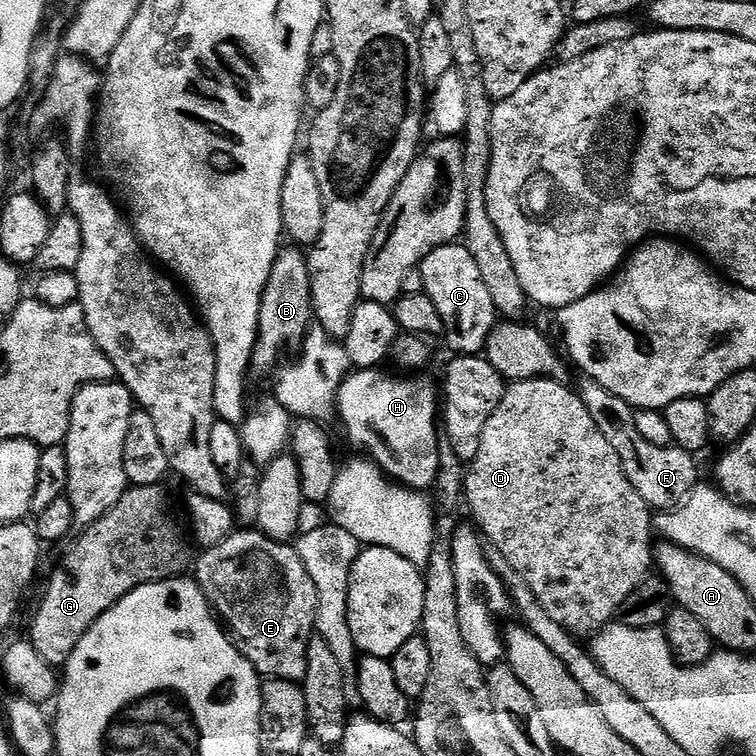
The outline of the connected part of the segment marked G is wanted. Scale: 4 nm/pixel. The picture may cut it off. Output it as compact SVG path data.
M158 484L129 487L128 491L122 494L118 506L114 506L105 516L87 525L81 531L84 533L71 541L72 549L61 558L60 568L53 570L52 577L40 596L40 605L32 616L30 641L46 663L51 666L67 664L78 642L82 642L86 630L90 630L90 626L94 626L94 622L98 622L98 618L102 618L106 610L113 608L138 586L153 584L159 580L174 580L185 575L188 544L180 533L179 522L172 520L172 500L166 489L167 487Z

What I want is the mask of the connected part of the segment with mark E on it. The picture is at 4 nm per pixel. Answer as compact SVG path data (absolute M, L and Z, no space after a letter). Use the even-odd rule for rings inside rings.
M236 530L218 546L199 554L194 579L257 674L274 680L303 681L306 650L316 626L318 590L314 590L295 547L271 540L259 530Z

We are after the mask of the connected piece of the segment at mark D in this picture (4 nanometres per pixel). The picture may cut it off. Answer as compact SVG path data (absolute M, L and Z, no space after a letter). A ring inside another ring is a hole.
M518 380L509 383L504 389L504 397L498 406L498 410L494 410L494 414L490 414L490 422L486 422L486 430L482 430L482 446L478 446L478 454L467 465L466 475L464 478L464 499L466 508L472 511L472 516L476 519L475 527L482 533L483 539L487 541L493 548L497 548L502 554L502 558L506 558L506 562L510 562L510 566L514 566L514 570L526 582L526 586L530 586L530 590L534 590L534 598L538 598L538 602L542 606L542 610L546 610L546 614L550 614L550 618L554 618L554 622L558 622L566 629L567 632L579 634L579 632L588 632L587 634L595 634L601 628L607 628L609 624L617 619L620 607L626 602L626 598L630 598L630 594L634 594L634 590L638 590L638 586L642 581L649 579L650 573L654 568L654 512L648 507L646 502L642 502L638 490L634 490L634 486L630 486L630 478L626 478L626 470L622 470L622 462L618 462L618 454L614 454L614 446L610 446L610 442L606 442L606 438L602 435L602 430L598 430L598 426L594 423L594 418L590 418L590 410L586 410L586 406L582 402L579 391L568 389L567 383L559 380Z

